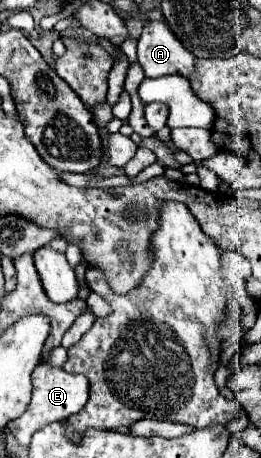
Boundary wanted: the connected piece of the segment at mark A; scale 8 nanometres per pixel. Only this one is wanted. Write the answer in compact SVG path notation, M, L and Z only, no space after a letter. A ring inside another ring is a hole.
M165 21L145 23L137 41L137 57L146 77L181 75L191 79L195 73L195 55L173 37Z

